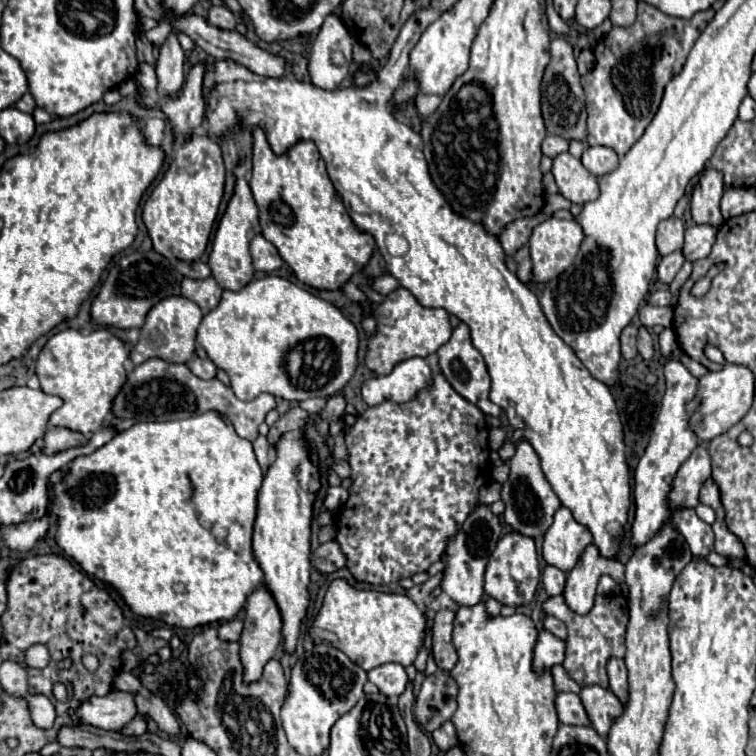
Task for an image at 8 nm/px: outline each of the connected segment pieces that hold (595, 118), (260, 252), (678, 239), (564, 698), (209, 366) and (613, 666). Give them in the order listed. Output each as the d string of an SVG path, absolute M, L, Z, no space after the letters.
M639 1L637 5L637 21L631 27L613 27L593 49L595 69L583 75L583 91L587 95L587 143L611 147L619 157L623 157L633 143L643 135L645 127L651 123L653 115L659 109L665 85L683 69L685 59L701 35L703 27L713 19L715 11L699 11L691 19L677 19L661 13L653 5Z
M257 235L251 241L251 257L253 257L255 271L263 271L263 273L271 273L271 271L279 269L283 263L277 247L273 243L269 243L263 235Z
M669 217L659 223L657 227L657 249L659 255L669 255L677 249L683 247L683 233L685 233L685 223L677 217Z
M557 693L555 709L559 721L565 725L589 725L589 717L583 709L583 703L575 693Z
M193 357L189 363L189 369L201 377L201 379L213 379L217 375L217 367L209 361L209 359L199 359L199 357Z
M609 659L607 663L609 671L609 687L617 695L617 699L625 705L627 695L629 695L629 685L627 685L627 667L623 659Z

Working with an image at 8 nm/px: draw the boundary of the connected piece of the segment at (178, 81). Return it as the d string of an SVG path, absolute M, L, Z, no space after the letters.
M171 31L167 41L161 45L161 53L157 59L157 79L159 79L159 95L167 97L177 93L183 85L183 49L179 45L177 33Z

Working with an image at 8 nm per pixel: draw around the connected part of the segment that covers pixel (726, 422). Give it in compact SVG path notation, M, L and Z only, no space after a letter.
M725 363L721 371L707 373L705 377L701 377L701 383L703 393L699 399L699 407L691 413L691 429L701 443L709 443L713 437L725 433L729 427L739 423L747 415L755 395L755 375L745 365Z

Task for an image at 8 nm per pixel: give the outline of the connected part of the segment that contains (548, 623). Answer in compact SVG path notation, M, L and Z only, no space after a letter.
M545 617L543 627L545 627L549 633L553 633L555 637L559 637L559 639L563 639L563 641L567 639L567 627L565 627L563 621L559 621L559 619L555 619L555 617Z

